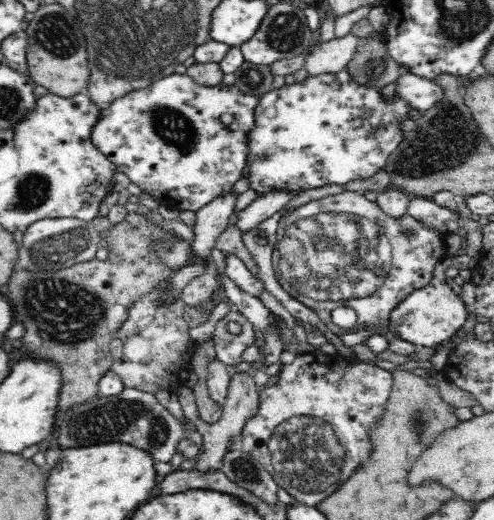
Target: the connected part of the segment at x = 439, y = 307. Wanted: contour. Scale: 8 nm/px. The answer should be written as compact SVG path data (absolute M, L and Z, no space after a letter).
M447 256L436 265L433 281L425 289L413 291L410 297L407 297L391 315L391 329L381 330L380 333L391 336L393 333L399 333L404 344L421 345L423 347L435 348L443 341L449 341L457 331L463 329L468 320L468 309L465 302L461 300L460 295L453 292L453 289L446 283L445 269L451 267L452 258Z

